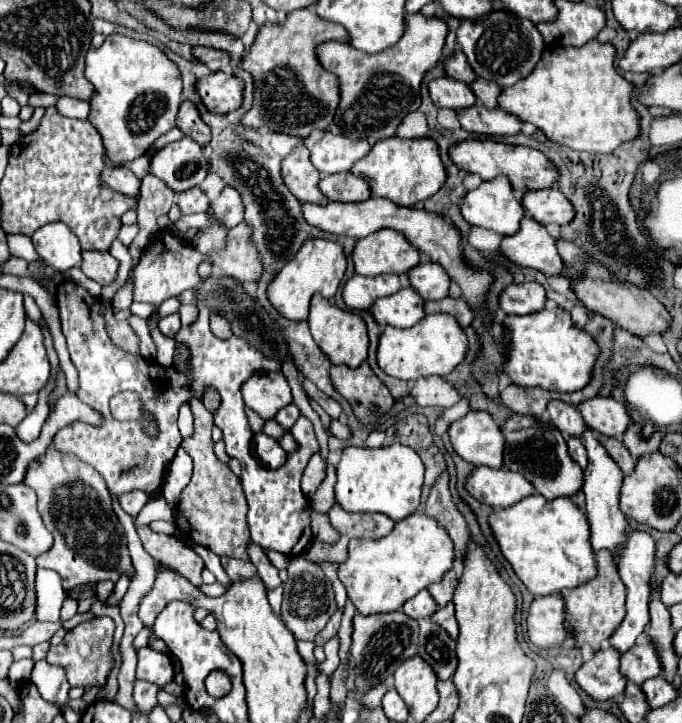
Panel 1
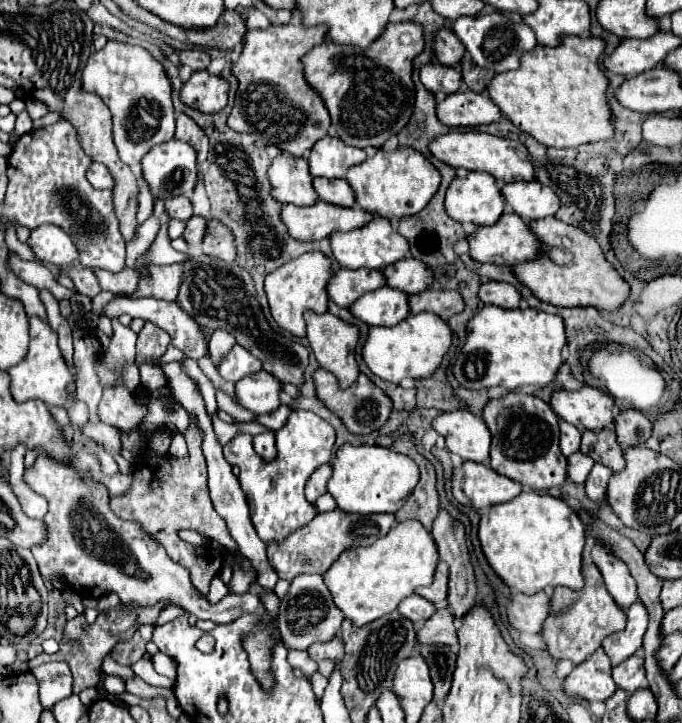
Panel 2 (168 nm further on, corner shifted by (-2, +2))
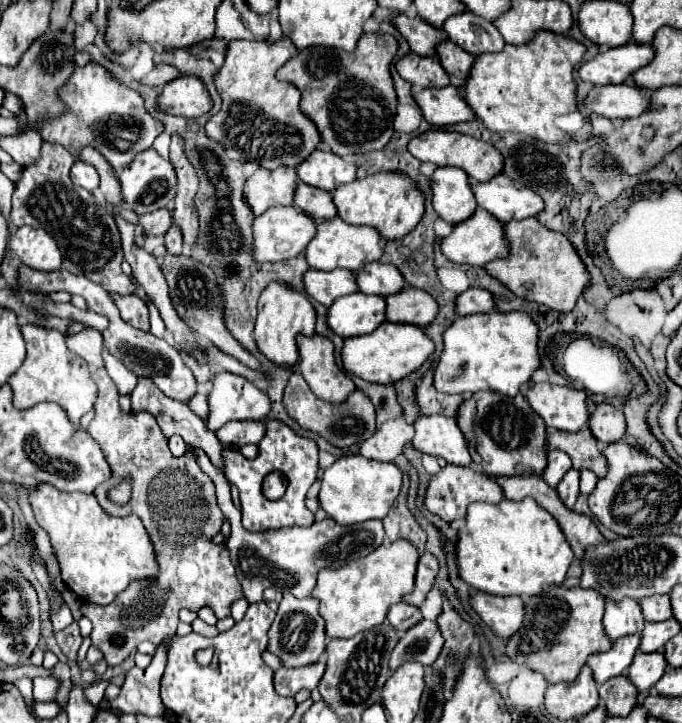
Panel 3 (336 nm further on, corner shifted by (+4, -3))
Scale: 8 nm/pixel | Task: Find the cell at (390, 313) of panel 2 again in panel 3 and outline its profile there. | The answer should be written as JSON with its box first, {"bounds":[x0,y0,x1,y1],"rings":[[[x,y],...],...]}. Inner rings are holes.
{"bounds":[327,293,385,339],"rings":[[[351,293],[335,299],[327,309],[327,327],[347,339],[375,331],[385,321],[385,299],[379,295]]]}

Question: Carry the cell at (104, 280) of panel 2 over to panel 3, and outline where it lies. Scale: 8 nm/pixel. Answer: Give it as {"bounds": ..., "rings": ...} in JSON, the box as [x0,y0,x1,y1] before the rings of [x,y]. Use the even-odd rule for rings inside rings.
{"bounds":[111,295,149,331],"rings":[[[111,295],[111,297],[117,305],[117,309],[121,311],[121,319],[125,323],[129,323],[135,329],[149,331],[149,309],[137,295],[127,295],[127,297]]]}

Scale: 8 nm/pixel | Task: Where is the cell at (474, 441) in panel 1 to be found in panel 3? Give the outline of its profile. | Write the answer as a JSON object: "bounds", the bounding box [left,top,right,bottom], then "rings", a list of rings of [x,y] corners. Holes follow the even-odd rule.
{"bounds":[411,415,471,465],"rings":[[[421,415],[413,423],[415,437],[411,445],[427,455],[443,457],[453,465],[469,465],[471,455],[467,441],[453,417]]]}

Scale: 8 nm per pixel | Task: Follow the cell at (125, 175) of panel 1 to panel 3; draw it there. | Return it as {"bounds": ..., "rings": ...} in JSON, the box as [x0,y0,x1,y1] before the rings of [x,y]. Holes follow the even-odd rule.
{"bounds":[71,161,99,191],"rings":[[[83,161],[73,163],[71,181],[87,191],[95,191],[99,187],[99,175],[97,175],[95,167],[91,167],[89,163],[83,163]]]}

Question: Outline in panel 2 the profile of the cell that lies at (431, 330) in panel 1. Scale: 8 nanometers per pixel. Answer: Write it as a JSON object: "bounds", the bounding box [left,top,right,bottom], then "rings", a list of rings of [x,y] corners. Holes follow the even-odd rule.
{"bounds":[363,312,453,384],"rings":[[[429,312],[411,314],[405,318],[405,322],[399,322],[393,328],[371,328],[363,344],[363,360],[373,374],[387,382],[399,384],[403,378],[429,378],[441,366],[451,342],[453,332],[443,318],[437,318],[437,314]]]}

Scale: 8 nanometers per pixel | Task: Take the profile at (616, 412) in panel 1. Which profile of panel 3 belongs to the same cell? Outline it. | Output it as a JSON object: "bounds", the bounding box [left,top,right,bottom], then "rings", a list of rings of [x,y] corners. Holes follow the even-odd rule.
{"bounds":[525,383,587,431],"rings":[[[537,383],[531,385],[525,393],[531,409],[541,415],[547,427],[555,427],[559,431],[579,431],[587,423],[587,395],[573,387]]]}

